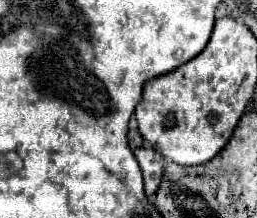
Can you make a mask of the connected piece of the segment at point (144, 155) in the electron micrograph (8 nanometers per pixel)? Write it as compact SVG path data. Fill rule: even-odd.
M141 146L135 150L135 158L141 166L143 172L143 182L145 182L145 194L147 198L151 198L157 192L157 186L161 182L161 174L163 174L163 156L153 150L151 146Z

